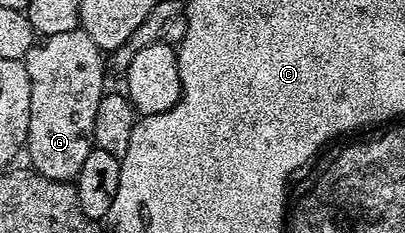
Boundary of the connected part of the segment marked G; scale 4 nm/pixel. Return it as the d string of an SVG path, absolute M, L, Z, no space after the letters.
M82 28L73 32L57 32L57 36L40 37L29 48L25 59L29 68L29 136L25 147L26 157L31 157L30 169L51 180L71 182L79 177L81 164L93 148L93 120L97 120L97 104L101 104L105 87L103 87L103 66L105 70L104 51L89 40Z

